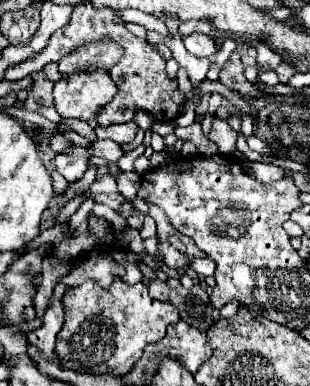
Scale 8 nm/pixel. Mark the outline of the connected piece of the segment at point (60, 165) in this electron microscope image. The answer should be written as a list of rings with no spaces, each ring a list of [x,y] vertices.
[[[57,154],[55,156],[55,170],[71,184],[71,182],[79,180],[85,174],[87,158],[75,158],[75,156],[67,156],[67,154]]]

